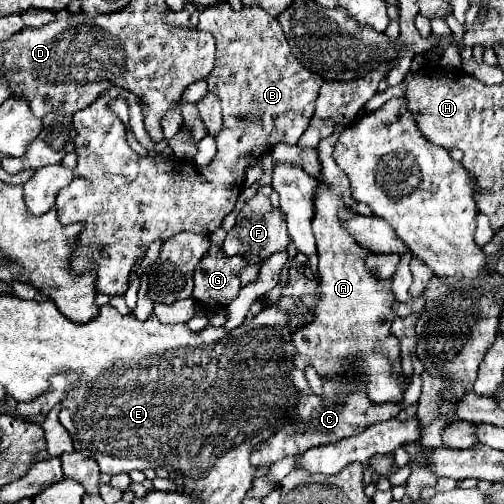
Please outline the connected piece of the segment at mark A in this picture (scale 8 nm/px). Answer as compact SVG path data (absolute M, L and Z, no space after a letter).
M344 127L336 129L334 135L326 137L318 145L324 185L318 185L316 189L316 199L314 199L316 215L312 221L312 229L316 235L316 245L320 255L320 265L318 265L320 301L316 305L314 321L304 329L298 329L292 337L294 345L292 363L298 369L312 365L322 377L326 377L330 371L342 371L354 367L362 373L362 379L366 381L368 387L368 397L374 403L400 401L402 385L398 373L394 373L400 367L400 343L396 341L396 337L390 335L390 325L394 321L392 303L396 301L390 291L392 281L390 279L380 281L370 275L370 269L364 265L364 257L370 251L362 249L354 241L354 237L346 233L346 229L338 219L338 209L352 207L354 203L348 187L348 177L332 159L334 143L342 129Z

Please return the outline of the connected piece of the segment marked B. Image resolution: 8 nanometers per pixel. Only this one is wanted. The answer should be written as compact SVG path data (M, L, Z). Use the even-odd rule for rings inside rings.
M222 3L222 9L204 9L200 13L200 31L210 31L216 37L218 55L216 55L216 67L206 77L208 91L218 95L222 103L222 131L216 137L218 153L212 159L210 167L198 167L194 163L186 163L176 157L168 155L148 155L140 157L134 153L126 143L126 127L122 121L108 109L106 101L112 97L118 97L116 91L104 91L88 109L82 109L74 115L72 125L76 129L76 155L78 155L78 167L74 169L72 183L60 191L56 199L56 211L62 223L78 223L86 221L86 231L78 239L78 251L74 253L72 269L84 273L84 271L96 271L98 267L98 279L96 287L98 293L108 295L124 295L128 289L128 275L132 265L136 265L150 243L156 239L168 239L176 233L190 231L200 235L214 233L224 217L234 209L240 189L244 187L244 175L246 167L252 159L260 159L276 143L296 145L304 129L308 127L312 119L312 109L316 101L316 93L320 91L322 77L308 71L290 51L290 45L284 37L284 31L280 29L280 23L268 17L264 9L242 9L232 13L232 23L226 19L226 11L230 5ZM202 15L212 15L210 23L208 19L202 21Z

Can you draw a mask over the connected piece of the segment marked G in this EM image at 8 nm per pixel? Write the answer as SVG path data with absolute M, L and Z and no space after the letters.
M212 245L194 273L194 299L206 307L226 307L240 291L240 273L248 265L242 255L224 257L222 249Z

